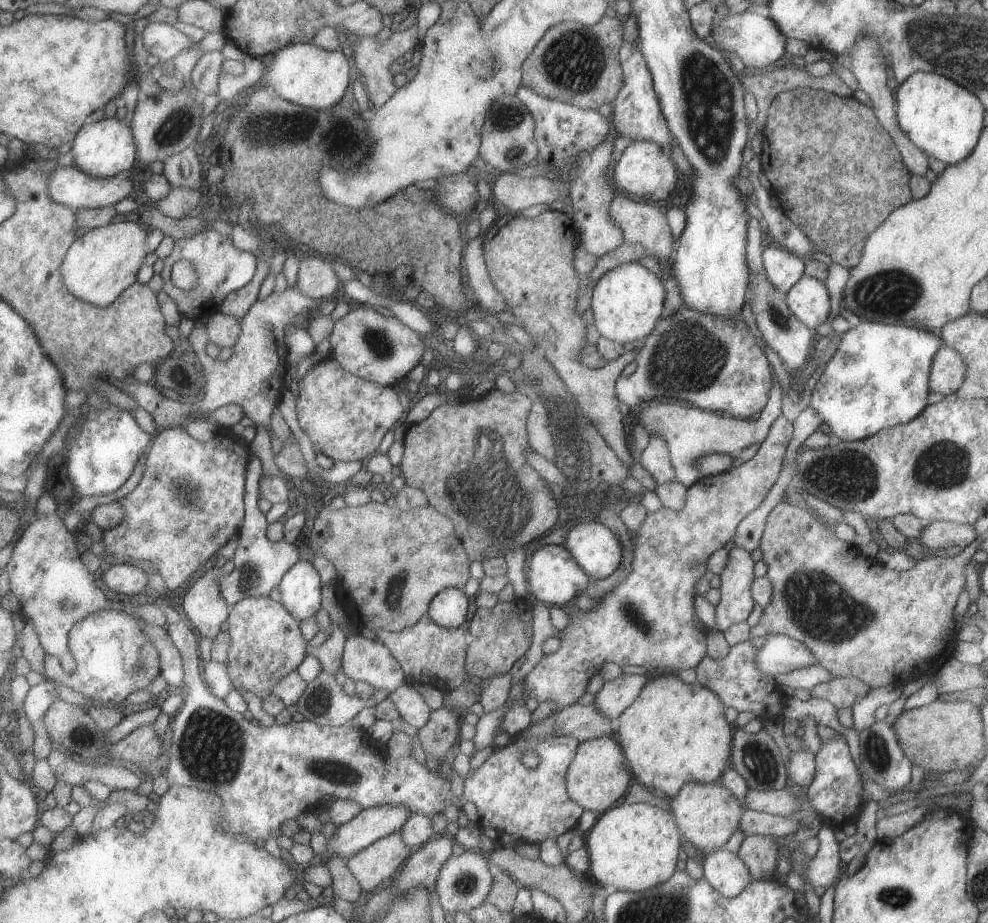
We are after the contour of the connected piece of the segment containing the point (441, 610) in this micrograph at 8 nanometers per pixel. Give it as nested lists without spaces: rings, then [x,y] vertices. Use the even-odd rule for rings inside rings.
[[[459,588],[443,590],[431,602],[429,617],[440,626],[457,629],[467,622],[471,602],[467,594]]]

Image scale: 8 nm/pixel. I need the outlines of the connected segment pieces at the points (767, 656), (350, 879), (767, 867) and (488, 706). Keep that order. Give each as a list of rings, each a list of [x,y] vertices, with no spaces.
[[[767,634],[765,642],[755,650],[755,670],[775,676],[797,668],[816,664],[813,654],[801,642],[781,634]]]
[[[333,856],[331,862],[328,862],[327,865],[333,876],[332,888],[334,889],[334,895],[351,904],[357,902],[361,898],[364,889],[349,869],[348,859],[341,858],[341,856]]]
[[[748,836],[735,854],[745,864],[751,880],[776,878],[778,848],[769,836]]]
[[[525,654],[503,676],[495,676],[482,681],[483,692],[481,692],[479,704],[484,712],[495,712],[495,710],[499,710],[503,706],[505,700],[508,700],[511,678],[513,678],[513,674],[519,670],[519,667],[524,661]]]

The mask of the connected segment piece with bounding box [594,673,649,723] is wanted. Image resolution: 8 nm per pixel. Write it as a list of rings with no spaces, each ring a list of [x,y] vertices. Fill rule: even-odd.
[[[620,673],[613,680],[603,681],[603,686],[595,695],[595,708],[616,723],[619,714],[637,698],[645,686],[648,675],[627,675]]]

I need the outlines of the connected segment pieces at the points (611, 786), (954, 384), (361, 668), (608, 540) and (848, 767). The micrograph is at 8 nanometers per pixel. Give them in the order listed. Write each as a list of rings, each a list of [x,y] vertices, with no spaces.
[[[614,735],[603,736],[579,742],[575,756],[567,766],[566,792],[571,801],[598,816],[620,803],[632,781],[623,752]]]
[[[941,347],[931,359],[928,387],[931,392],[948,395],[961,386],[966,366],[955,349]]]
[[[349,634],[344,648],[343,671],[348,680],[365,681],[375,690],[398,690],[410,681],[402,664],[379,640]]]
[[[583,522],[569,528],[563,540],[571,560],[591,580],[605,579],[621,562],[621,546],[615,534],[598,522]]]
[[[838,734],[835,738],[821,741],[815,758],[815,774],[811,785],[806,789],[807,804],[819,812],[823,822],[836,830],[842,830],[857,820],[862,810],[864,778],[855,768],[849,755],[847,742]]]

